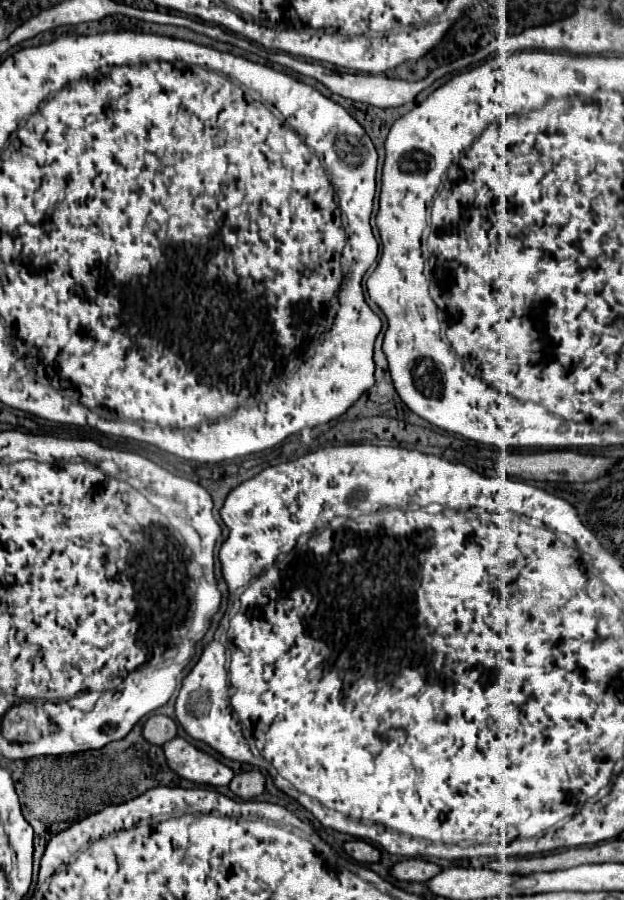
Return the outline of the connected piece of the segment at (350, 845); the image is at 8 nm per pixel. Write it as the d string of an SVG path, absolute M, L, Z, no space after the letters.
M349 840L343 844L343 850L357 862L379 862L379 850L363 840Z

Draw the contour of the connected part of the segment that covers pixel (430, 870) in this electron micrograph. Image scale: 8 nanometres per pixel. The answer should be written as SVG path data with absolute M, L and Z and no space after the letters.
M401 860L391 866L391 876L405 882L425 882L437 872L441 872L441 868L425 860Z

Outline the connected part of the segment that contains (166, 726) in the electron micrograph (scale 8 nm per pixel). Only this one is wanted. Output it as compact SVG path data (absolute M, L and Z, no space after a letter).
M149 716L143 724L143 736L151 742L161 746L163 742L169 742L177 736L177 726L167 716Z

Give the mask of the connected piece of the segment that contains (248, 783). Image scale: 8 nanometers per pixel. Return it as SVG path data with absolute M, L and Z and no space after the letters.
M259 770L235 774L233 780L229 782L229 790L243 800L251 800L251 798L259 796L263 792L263 788L265 788L265 778Z

